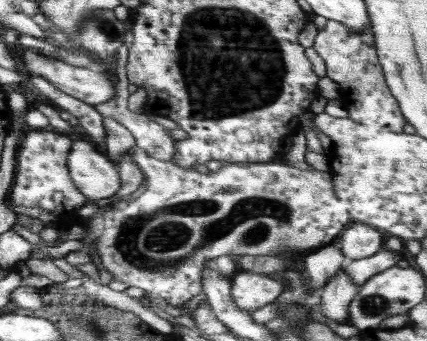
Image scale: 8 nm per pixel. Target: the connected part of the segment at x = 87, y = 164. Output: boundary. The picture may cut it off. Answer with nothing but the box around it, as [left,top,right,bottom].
[68,139,120,200]

